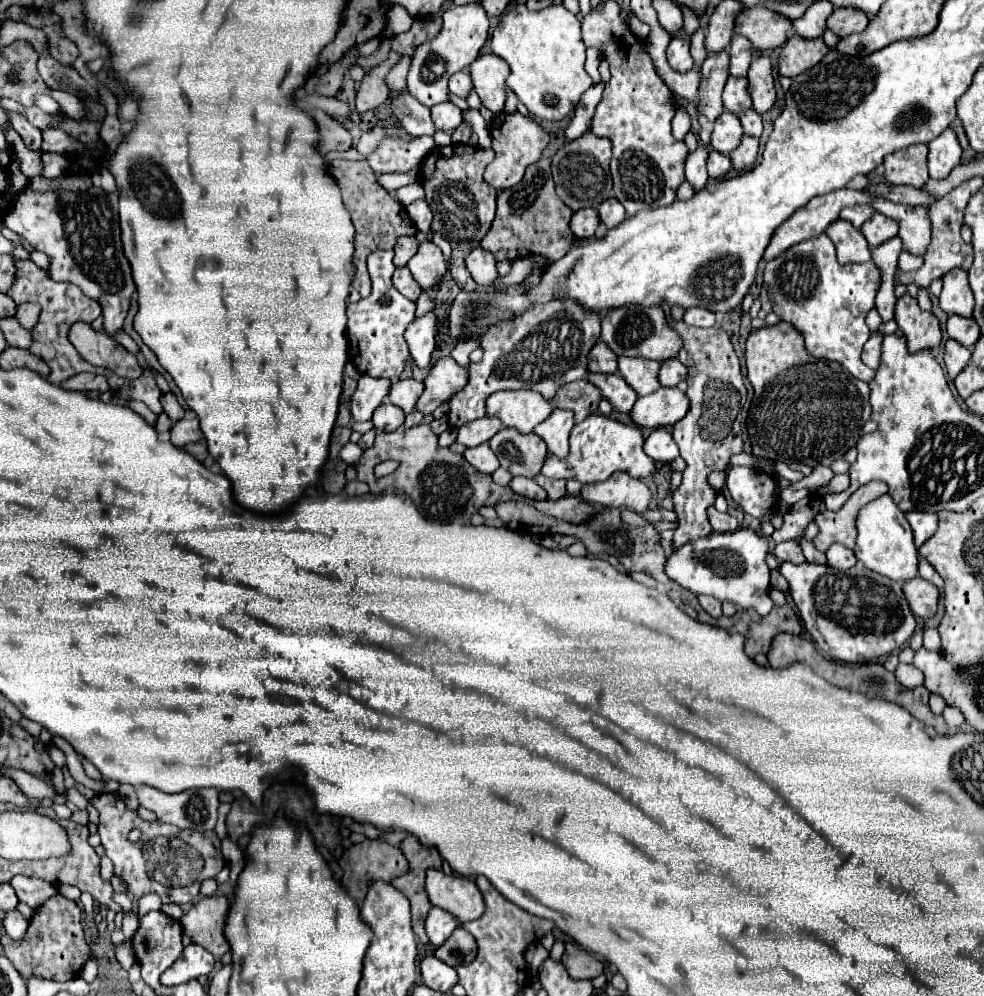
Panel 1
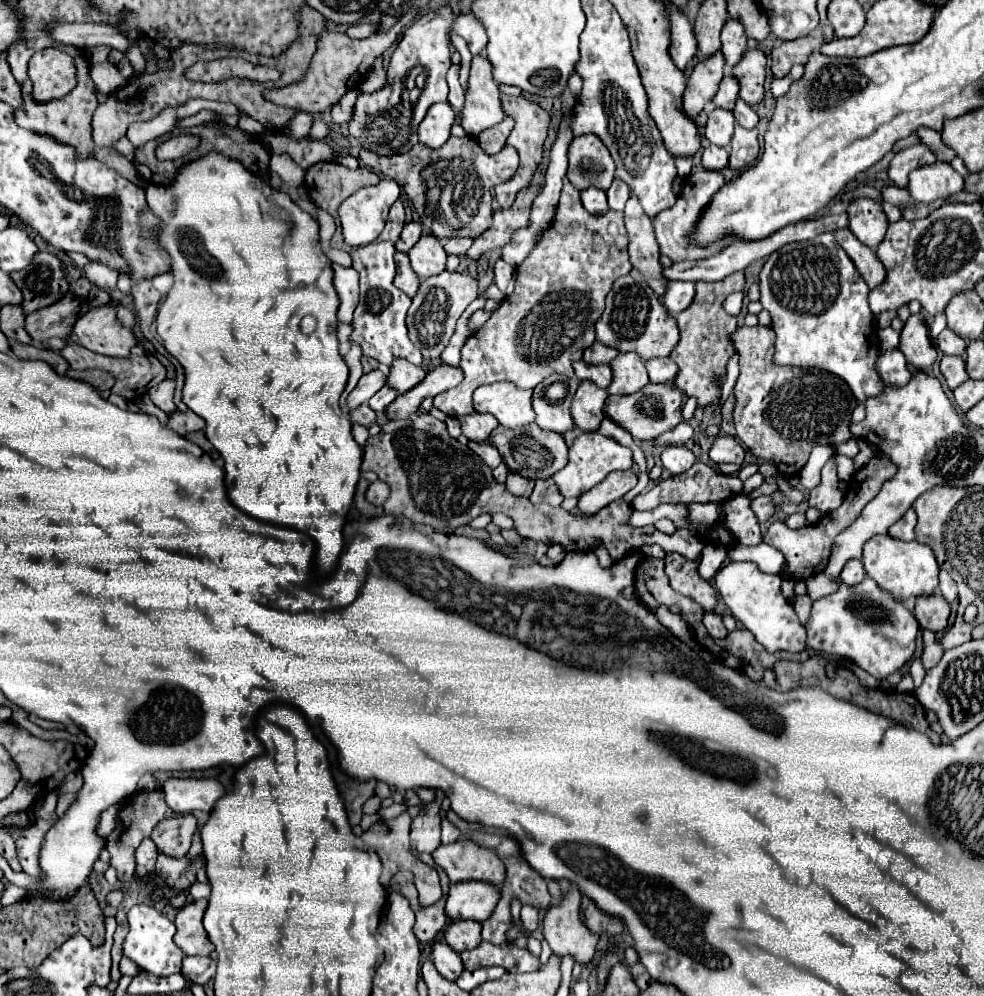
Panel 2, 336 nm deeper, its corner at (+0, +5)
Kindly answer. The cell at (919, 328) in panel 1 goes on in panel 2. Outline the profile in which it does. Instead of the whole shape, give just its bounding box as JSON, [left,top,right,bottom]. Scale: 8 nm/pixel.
[898,313,936,371]

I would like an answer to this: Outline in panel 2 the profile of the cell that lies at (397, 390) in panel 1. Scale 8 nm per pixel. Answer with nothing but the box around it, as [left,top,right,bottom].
[388,359,426,393]

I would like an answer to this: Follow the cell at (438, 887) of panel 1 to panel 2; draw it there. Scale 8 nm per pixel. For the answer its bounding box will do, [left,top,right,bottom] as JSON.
[434,839,506,885]

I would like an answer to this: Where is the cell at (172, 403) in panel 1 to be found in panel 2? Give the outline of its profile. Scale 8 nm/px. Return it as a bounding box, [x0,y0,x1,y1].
[148,379,176,413]

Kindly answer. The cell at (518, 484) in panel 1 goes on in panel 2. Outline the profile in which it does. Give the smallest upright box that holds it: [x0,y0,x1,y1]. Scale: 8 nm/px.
[506,473,534,497]

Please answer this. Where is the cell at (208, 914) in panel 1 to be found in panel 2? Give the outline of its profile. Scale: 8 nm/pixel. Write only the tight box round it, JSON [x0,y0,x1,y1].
[174,899,214,955]

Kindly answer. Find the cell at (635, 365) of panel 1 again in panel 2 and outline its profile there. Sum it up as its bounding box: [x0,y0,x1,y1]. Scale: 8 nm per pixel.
[606,353,648,395]

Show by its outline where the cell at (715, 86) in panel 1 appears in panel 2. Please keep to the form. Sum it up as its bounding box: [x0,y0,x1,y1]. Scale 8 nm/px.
[684,53,724,119]

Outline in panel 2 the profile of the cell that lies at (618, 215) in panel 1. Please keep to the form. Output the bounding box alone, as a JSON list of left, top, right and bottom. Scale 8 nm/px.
[606,177,630,211]

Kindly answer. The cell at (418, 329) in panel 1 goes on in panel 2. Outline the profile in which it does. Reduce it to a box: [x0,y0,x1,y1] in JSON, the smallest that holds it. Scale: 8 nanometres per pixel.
[406,271,480,359]

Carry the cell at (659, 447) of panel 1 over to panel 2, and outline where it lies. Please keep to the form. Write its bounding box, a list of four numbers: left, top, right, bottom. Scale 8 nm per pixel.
[660,445,696,475]

